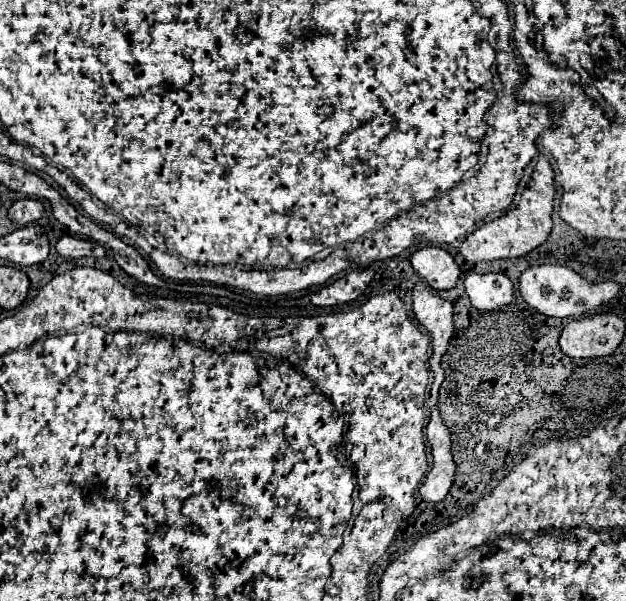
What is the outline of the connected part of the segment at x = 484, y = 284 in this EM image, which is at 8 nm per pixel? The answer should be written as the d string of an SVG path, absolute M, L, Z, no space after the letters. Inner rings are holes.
M468 274L464 288L478 310L496 310L514 300L514 286L506 274Z

